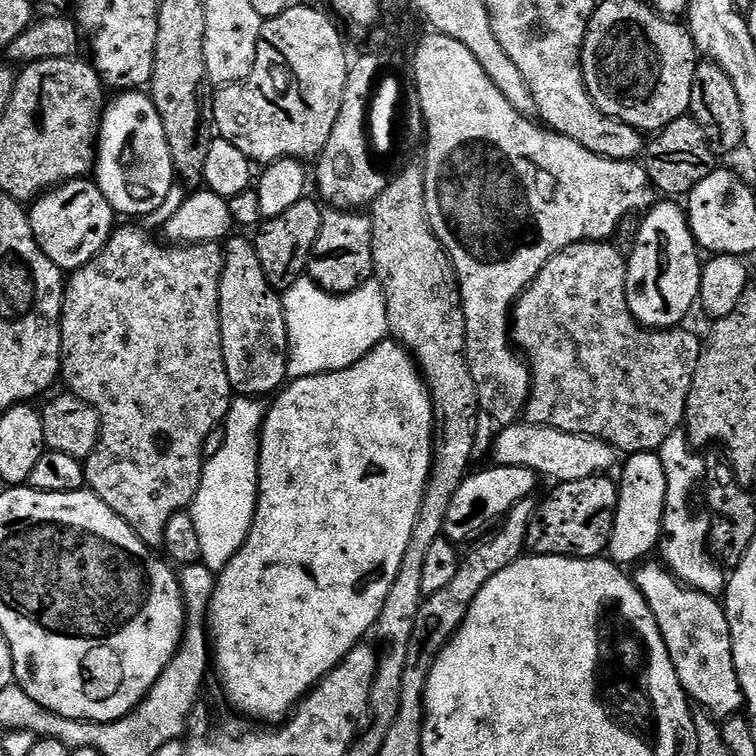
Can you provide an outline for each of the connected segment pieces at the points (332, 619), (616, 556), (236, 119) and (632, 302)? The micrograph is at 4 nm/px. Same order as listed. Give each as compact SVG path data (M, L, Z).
M386 338L374 346L358 362L341 372L323 372L317 376L292 380L272 402L272 405L267 405L264 424L258 433L260 489L256 498L252 529L242 550L234 554L234 558L215 581L206 623L210 629L214 668L216 664L220 684L224 687L224 696L237 708L233 709L241 717L252 722L283 721L321 677L336 668L341 660L367 637L364 635L367 632L369 635L375 629L378 614L382 614L382 602L386 602L386 594L390 594L390 586L394 586L394 578L398 578L406 546L410 546L410 534L418 518L422 494L426 490L432 465L432 400L428 397L428 387L424 385L424 377L410 353L391 338Z
M633 452L625 460L628 461L624 464L624 473L618 476L620 497L616 503L612 537L606 549L612 563L621 566L635 565L657 551L666 502L666 470L662 470L659 455L656 452Z
M289 6L282 14L278 14L278 18L265 20L250 74L236 84L215 89L210 120L212 116L220 131L217 132L219 139L238 146L238 150L242 150L242 154L246 154L246 158L257 165L267 166L275 160L312 162L319 157L326 142L330 142L330 130L334 130L338 110L342 110L350 55L344 49L344 40L336 29L337 21L325 12L319 12L316 8Z
M664 202L643 213L630 251L627 253L628 273L626 274L626 302L630 314L646 328L675 328L685 323L688 311L697 307L700 299L701 253L698 251L695 238L688 228L688 217L679 203Z

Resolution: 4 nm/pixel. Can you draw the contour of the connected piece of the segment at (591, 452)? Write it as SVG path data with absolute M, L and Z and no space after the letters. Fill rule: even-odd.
M517 422L501 427L492 444L493 461L506 466L526 466L541 477L549 476L552 482L574 482L607 473L618 459L615 448L593 436L566 434L562 430L543 428L537 424Z

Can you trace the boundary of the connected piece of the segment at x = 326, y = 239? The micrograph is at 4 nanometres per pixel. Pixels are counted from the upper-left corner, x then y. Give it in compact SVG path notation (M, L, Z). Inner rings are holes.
M329 207L324 212L318 238L308 255L307 279L335 296L345 296L373 275L372 217L360 210L341 210Z

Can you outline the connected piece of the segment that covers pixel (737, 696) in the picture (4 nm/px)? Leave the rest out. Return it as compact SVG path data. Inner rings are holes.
M652 562L641 563L635 569L634 579L658 622L670 662L674 662L674 670L685 692L714 718L737 715L745 707L744 691L738 682L738 670L734 670L730 622L724 613L723 603L717 597L687 588L663 563L648 563Z

